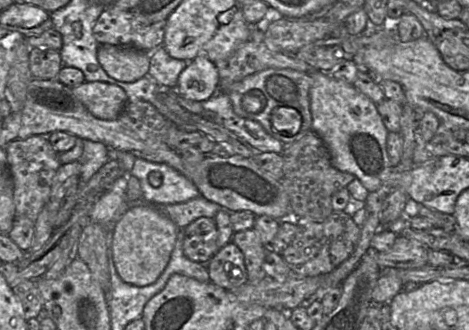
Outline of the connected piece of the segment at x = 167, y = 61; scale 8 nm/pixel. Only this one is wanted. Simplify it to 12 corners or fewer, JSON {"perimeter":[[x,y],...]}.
{"perimeter":[[162,45],[150,53],[147,75],[177,90],[190,61],[171,57]]}

